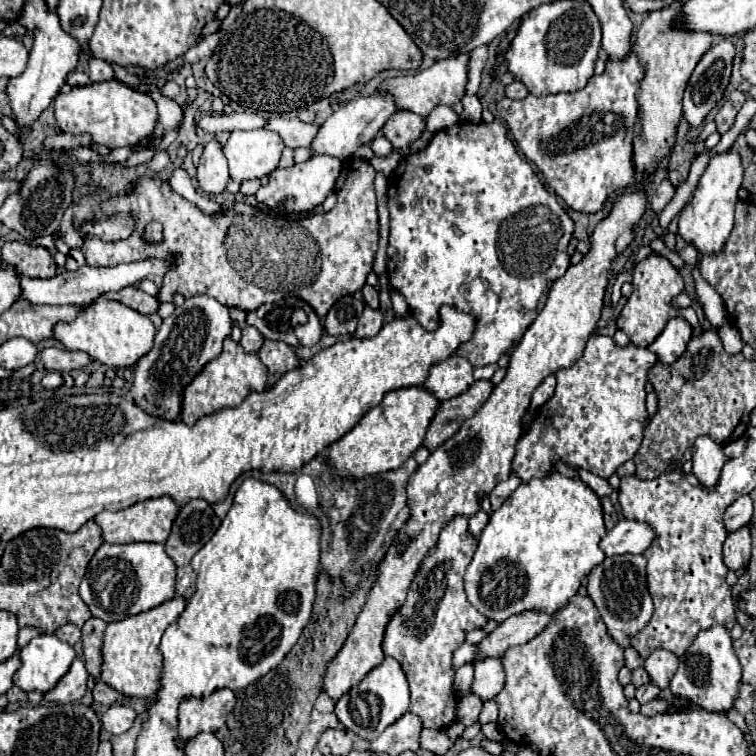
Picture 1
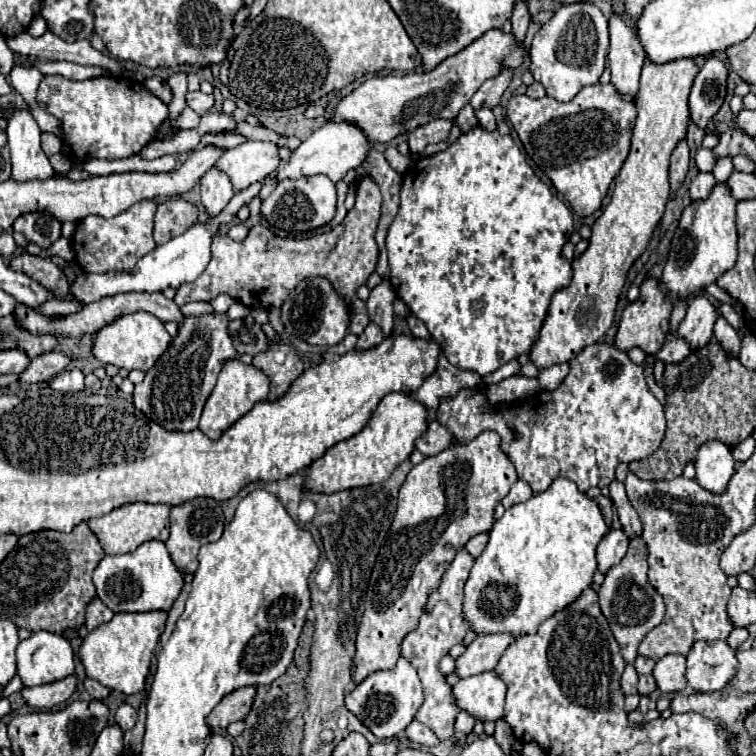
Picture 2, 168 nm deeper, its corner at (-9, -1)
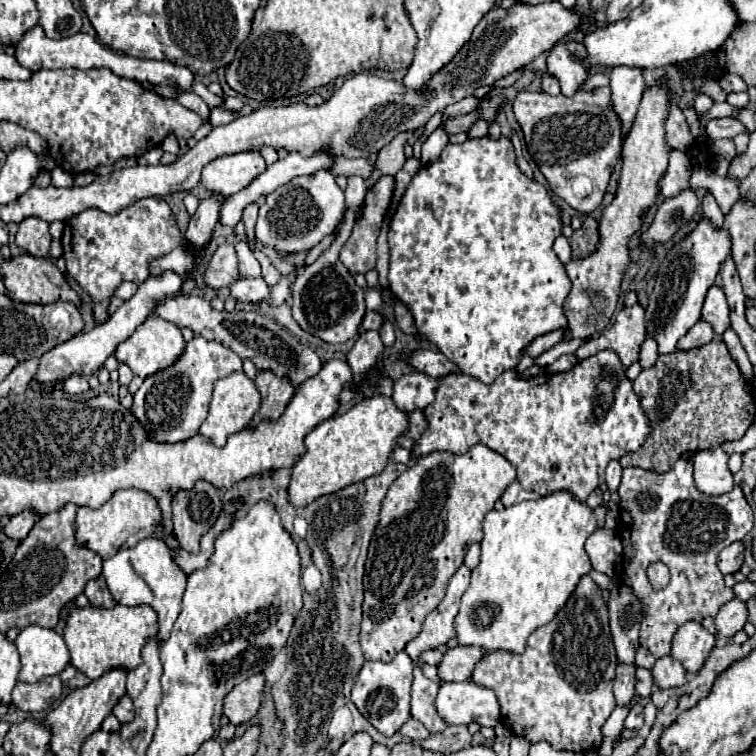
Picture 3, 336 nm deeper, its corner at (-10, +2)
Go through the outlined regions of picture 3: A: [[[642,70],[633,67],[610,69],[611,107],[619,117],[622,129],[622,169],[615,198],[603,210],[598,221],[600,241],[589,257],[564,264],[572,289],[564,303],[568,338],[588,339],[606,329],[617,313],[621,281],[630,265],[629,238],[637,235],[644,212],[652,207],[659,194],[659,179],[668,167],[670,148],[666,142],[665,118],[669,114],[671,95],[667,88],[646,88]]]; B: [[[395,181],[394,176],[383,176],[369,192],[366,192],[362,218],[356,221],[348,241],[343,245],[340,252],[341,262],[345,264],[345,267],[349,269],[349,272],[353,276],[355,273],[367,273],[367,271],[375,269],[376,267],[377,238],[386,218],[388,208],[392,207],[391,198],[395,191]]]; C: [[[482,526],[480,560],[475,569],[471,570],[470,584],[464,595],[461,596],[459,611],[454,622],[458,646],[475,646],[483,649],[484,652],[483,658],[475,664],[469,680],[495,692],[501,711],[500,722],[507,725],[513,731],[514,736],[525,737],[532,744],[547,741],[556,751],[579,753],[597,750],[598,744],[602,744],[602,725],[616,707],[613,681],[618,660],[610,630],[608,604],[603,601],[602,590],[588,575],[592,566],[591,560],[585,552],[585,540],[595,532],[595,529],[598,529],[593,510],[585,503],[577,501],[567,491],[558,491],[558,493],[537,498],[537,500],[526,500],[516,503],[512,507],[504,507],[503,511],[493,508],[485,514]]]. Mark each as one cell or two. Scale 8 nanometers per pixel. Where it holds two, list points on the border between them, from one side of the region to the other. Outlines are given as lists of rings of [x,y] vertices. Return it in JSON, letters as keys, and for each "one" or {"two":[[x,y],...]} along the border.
{"A":{"two":[[646,88],[642,92],[634,120],[623,141]]},"B":"one","C":{"two":[[587,575],[576,583],[556,615],[527,638],[521,653],[499,649],[484,655]]}}

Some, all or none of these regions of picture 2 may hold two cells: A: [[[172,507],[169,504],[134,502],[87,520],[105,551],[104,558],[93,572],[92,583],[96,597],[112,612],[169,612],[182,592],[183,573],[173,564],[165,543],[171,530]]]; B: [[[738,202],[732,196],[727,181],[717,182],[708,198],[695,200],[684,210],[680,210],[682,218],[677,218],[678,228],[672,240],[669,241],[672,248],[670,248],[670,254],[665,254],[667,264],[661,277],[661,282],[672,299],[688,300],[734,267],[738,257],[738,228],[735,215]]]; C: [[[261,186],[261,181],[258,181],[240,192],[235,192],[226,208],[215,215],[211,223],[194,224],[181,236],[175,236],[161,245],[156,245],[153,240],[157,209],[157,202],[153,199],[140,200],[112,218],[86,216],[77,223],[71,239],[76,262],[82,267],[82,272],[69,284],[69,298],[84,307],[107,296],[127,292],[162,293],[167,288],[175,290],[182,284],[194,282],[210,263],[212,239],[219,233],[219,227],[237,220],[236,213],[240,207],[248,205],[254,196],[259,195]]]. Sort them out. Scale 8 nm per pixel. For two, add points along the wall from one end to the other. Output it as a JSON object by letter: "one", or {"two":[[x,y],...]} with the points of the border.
{"A":{"two":[[164,542],[157,539],[149,539],[140,543],[132,551],[105,555]]},"B":"one","C":{"two":[[157,245],[145,253],[128,271],[82,271]]}}

